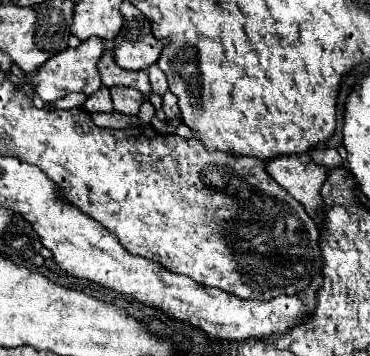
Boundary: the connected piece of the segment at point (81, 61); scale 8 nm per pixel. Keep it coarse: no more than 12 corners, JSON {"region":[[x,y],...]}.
{"region":[[101,37],[65,49],[39,67],[37,95],[51,103],[101,87]]}

